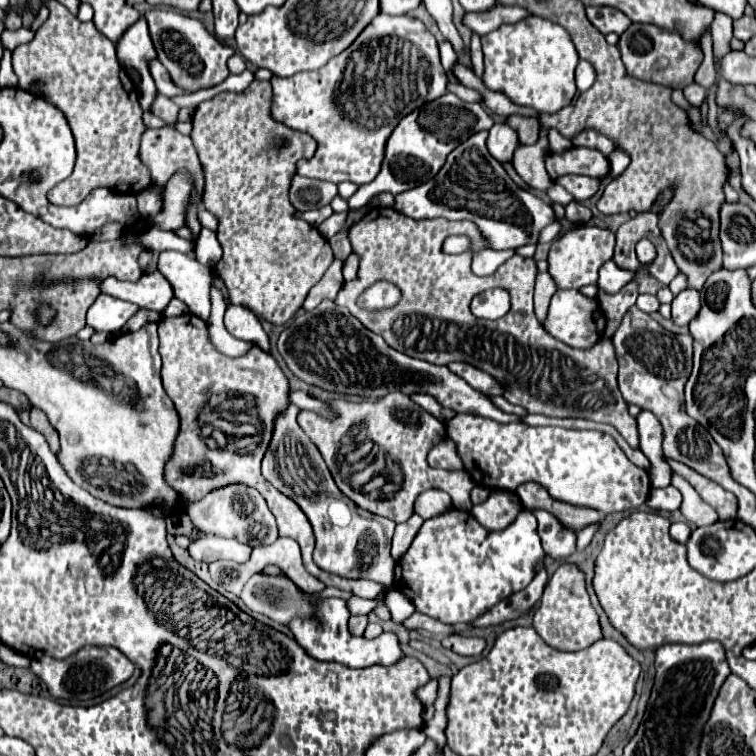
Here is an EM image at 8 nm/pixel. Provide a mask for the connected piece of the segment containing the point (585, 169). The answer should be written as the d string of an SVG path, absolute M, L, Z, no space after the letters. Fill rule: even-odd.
M571 147L563 153L549 153L545 159L549 177L555 181L561 175L577 173L595 179L603 179L611 173L609 159L601 151L591 151L587 147Z

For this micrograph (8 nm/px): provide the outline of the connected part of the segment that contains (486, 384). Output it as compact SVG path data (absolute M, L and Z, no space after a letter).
M451 363L449 369L455 375L463 377L473 389L485 393L487 397L497 397L497 395L503 394L503 386L496 379L493 379L491 375L487 375L485 371L479 371L475 367L467 365L467 363Z

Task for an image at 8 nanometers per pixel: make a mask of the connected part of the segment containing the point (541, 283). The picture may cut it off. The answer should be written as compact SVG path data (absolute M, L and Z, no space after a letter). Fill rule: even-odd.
M539 273L537 275L534 288L534 311L539 321L545 321L551 297L556 291L557 287L555 287L553 277L549 273Z

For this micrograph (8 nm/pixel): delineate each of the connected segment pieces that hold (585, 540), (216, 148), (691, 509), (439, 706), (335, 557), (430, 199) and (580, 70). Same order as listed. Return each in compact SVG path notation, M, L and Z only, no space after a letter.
M599 523L593 527L587 527L585 531L581 529L579 533L577 533L577 549L581 551L581 549L585 549L589 543L591 543L591 539L593 539L593 535L595 535L595 531L597 531L597 527L599 527Z
M253 81L245 91L241 93L233 93L233 91L223 91L219 95L215 95L213 99L209 101L203 101L197 111L199 111L199 147L197 147L197 153L199 153L199 159L201 159L201 165L203 165L203 177L205 177L205 191L203 191L203 205L209 213L213 213L219 221L219 227L217 227L217 241L221 243L223 247L223 259L215 265L215 271L217 275L225 281L225 285L229 287L229 295L231 295L231 303L233 305L247 305L257 317L263 317L271 323L287 323L303 305L309 289L325 275L325 271L329 269L331 265L331 247L329 243L319 235L319 231L315 227L309 229L309 223L305 221L299 221L293 217L295 213L295 207L289 203L289 179L295 175L295 163L301 159L301 157L311 157L315 153L315 139L311 139L309 135L305 133L299 133L299 131L293 131L277 121L273 121L271 117L271 83L269 81Z
M673 475L673 485L681 491L681 495L685 497L685 501L683 501L683 507L681 507L681 513L685 515L685 519L689 519L689 523L693 523L693 525L711 525L711 523L715 523L715 521L719 521L719 515L717 515L717 511L711 507L711 505L707 505L699 495L697 495L697 491L681 477L681 475Z
M437 677L439 693L435 699L435 717L423 725L427 737L435 739L441 747L445 747L445 725L447 725L447 705L449 705L449 691L451 691L451 677Z
M289 403L289 407L281 411L281 415L277 415L273 439L261 463L263 477L269 483L275 483L275 489L291 497L309 517L317 539L313 551L313 561L317 563L317 567L341 577L371 579L383 583L385 587L391 587L395 561L391 557L389 543L395 523L353 505L353 502L335 487L335 481L331 479L331 473L321 453L299 427L297 413L299 407Z
M487 131L471 135L447 157L447 169L429 183L403 191L395 197L395 209L413 219L467 219L473 221L487 241L489 249L517 249L521 245L537 243L539 231L555 221L549 203L533 193L521 189L503 169L503 165L487 151Z
M581 59L579 65L577 65L575 77L577 77L577 89L579 91L587 91L591 87L591 83L595 83L595 69L593 69L593 65L589 61Z

